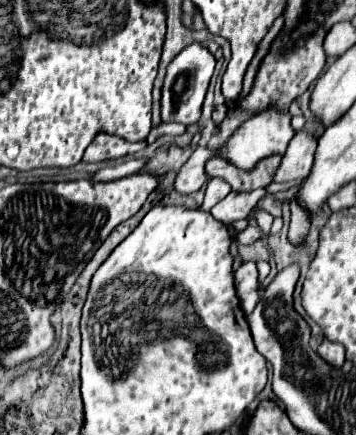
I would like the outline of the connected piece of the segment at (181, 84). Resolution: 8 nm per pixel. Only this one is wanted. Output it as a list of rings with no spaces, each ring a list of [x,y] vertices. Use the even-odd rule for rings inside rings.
[[[191,44],[183,48],[173,62],[167,66],[165,82],[161,88],[161,120],[163,122],[181,122],[181,124],[197,124],[201,116],[201,104],[205,100],[205,92],[209,80],[215,70],[213,54],[201,44]]]

